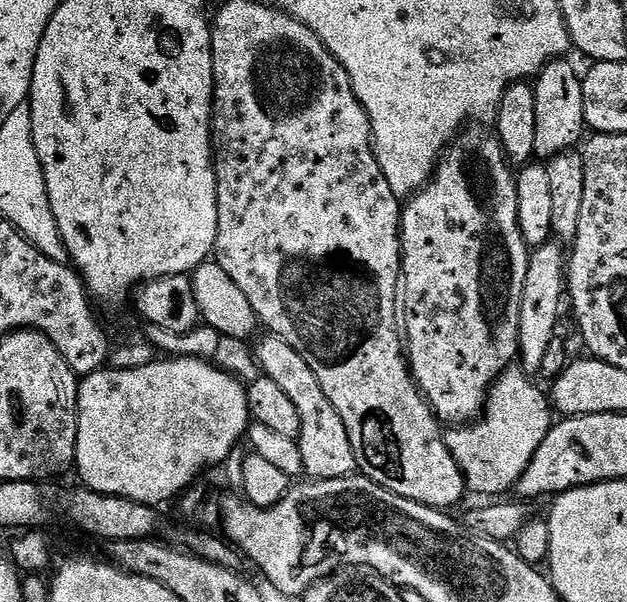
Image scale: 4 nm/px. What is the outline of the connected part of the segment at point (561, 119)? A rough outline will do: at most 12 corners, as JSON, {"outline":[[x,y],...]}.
{"outline":[[567,59],[539,70],[534,156],[574,150],[585,133],[583,83]]}

